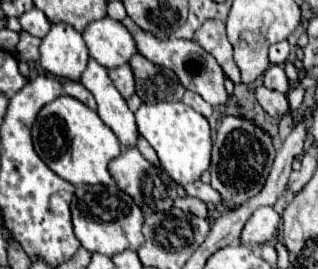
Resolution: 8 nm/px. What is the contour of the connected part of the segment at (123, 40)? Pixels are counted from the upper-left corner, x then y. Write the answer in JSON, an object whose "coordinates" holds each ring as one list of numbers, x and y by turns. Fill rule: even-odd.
{"coordinates":[[111,17,91,21,83,31,83,41,87,43,91,59,107,69,127,63,137,53,133,35,121,21]]}

